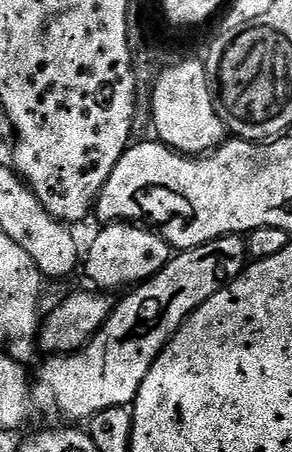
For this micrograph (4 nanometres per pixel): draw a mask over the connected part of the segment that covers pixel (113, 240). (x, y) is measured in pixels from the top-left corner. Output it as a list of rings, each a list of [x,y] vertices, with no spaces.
[[[108,222],[92,240],[92,245],[86,248],[86,255],[82,260],[82,272],[88,275],[89,285],[113,294],[119,288],[131,289],[145,280],[154,278],[164,269],[173,258],[174,249],[165,240],[152,231],[151,228],[127,222]]]

